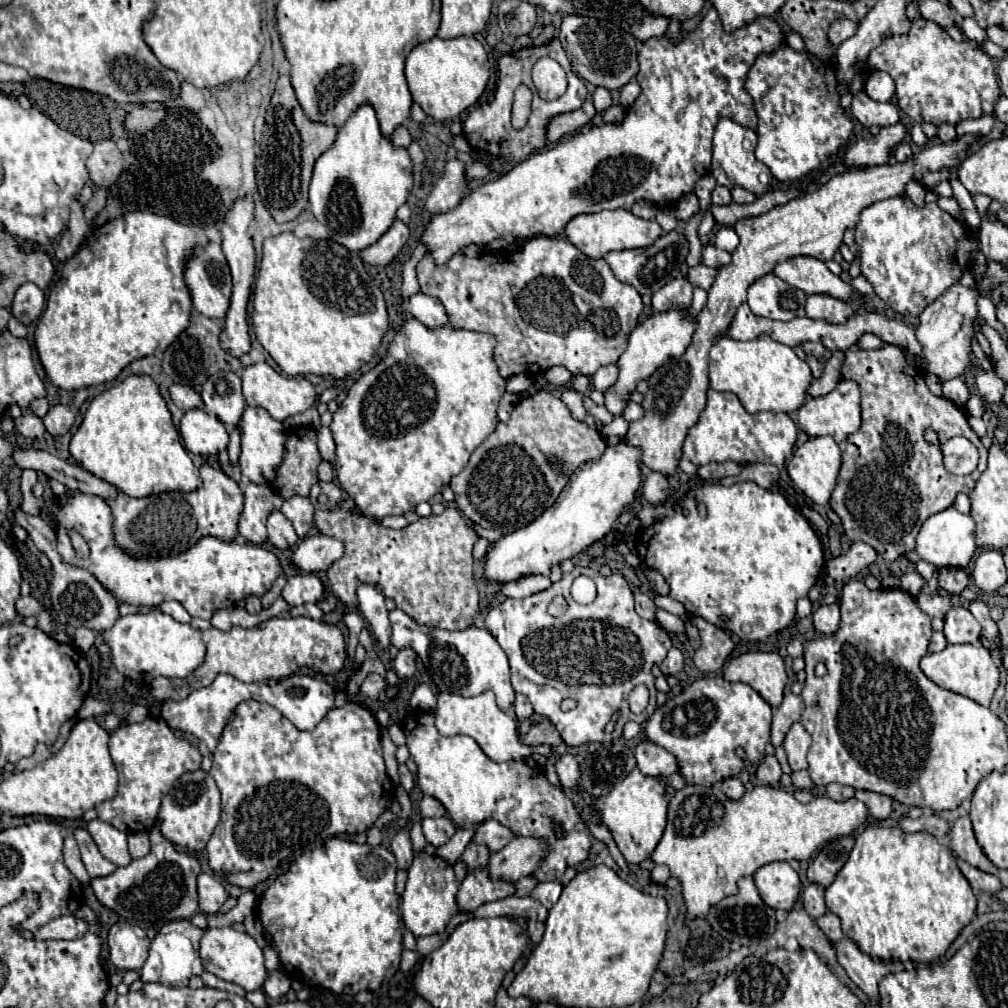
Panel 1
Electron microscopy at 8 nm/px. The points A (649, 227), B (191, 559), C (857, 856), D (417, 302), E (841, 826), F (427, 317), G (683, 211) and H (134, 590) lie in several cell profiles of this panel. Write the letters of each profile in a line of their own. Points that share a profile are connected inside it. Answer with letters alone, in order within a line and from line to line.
A
B H
C
D F
E
G

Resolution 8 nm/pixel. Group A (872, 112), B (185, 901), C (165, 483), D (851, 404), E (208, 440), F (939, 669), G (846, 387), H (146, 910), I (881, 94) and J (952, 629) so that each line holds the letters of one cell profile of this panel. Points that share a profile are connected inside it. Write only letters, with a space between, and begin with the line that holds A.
A
B H
C
D G
E
F
I
J

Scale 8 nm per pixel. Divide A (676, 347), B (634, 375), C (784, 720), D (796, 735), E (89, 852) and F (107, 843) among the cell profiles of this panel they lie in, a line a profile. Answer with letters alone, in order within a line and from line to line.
A B
C
D
E
F

